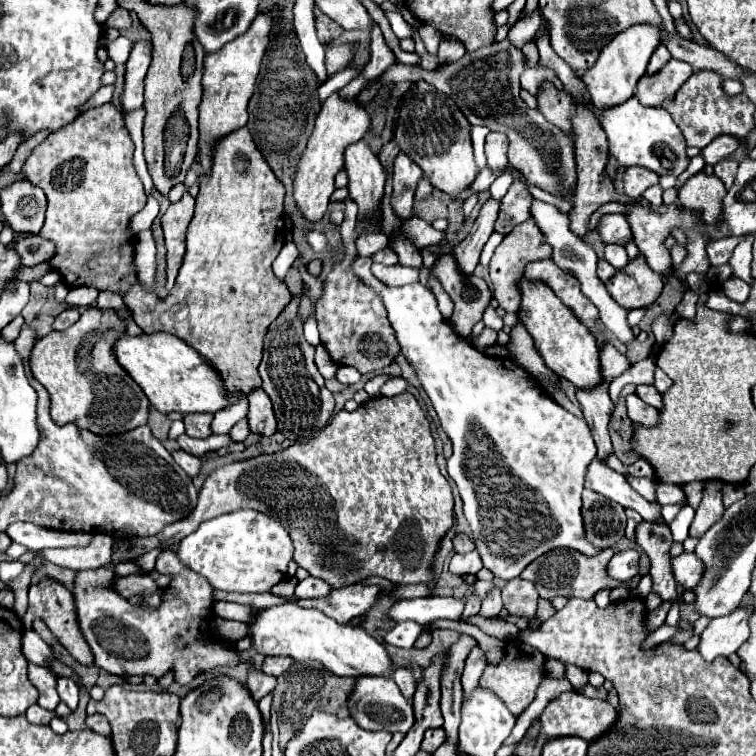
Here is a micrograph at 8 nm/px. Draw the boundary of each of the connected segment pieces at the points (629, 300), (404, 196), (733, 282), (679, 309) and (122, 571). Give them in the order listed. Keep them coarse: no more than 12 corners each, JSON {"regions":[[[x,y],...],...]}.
{"regions":[[[643,257],[605,285],[623,309],[655,303],[663,289]],[[407,155],[393,163],[391,207],[413,217],[413,195],[423,171]],[[736,276],[726,280],[722,289],[728,298],[744,303],[750,286]],[[688,289],[676,313],[688,320],[696,315],[699,295]],[[133,562],[118,563],[113,568],[119,576],[147,575]]]}

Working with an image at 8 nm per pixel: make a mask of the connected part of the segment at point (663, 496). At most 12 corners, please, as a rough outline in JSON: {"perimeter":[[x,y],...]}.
{"perimeter":[[657,483],[657,501],[661,505],[683,505],[680,485]]}

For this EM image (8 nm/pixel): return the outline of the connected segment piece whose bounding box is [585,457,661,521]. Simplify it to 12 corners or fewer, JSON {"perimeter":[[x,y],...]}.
{"perimeter":[[601,459],[587,467],[585,487],[645,521],[661,515],[659,503],[645,501],[627,479]]}

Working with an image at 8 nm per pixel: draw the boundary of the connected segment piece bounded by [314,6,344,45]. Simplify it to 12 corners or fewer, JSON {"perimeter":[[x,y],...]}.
{"perimeter":[[316,6],[318,38],[323,45],[333,42],[344,32],[341,26]]}

